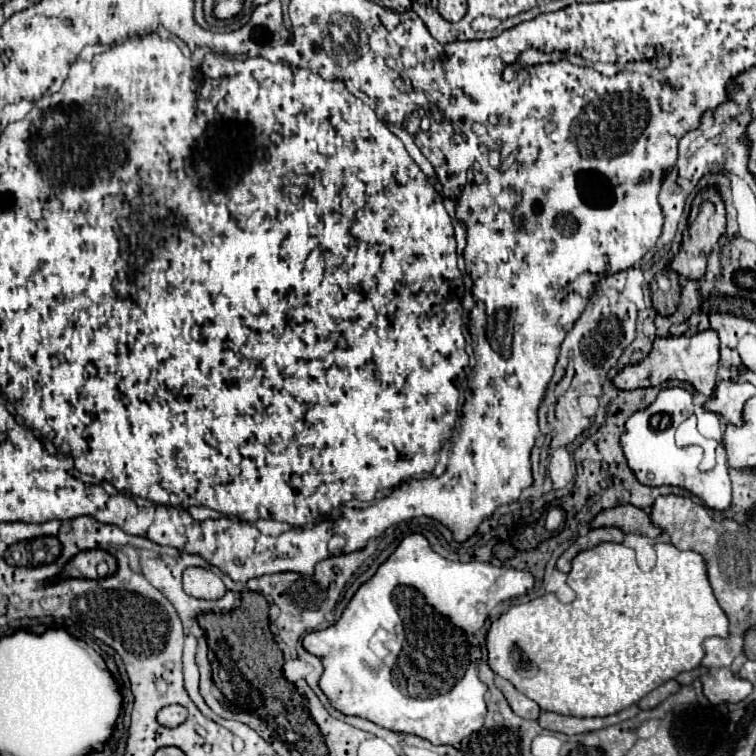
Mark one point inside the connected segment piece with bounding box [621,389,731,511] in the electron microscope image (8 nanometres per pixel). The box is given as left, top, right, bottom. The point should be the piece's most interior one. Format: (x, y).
(649, 440)

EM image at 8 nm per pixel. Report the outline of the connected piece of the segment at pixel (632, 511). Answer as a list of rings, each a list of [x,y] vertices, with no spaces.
[[[617,505],[611,509],[603,509],[591,521],[591,529],[597,527],[619,527],[623,533],[639,533],[647,537],[661,535],[661,531],[651,523],[649,515],[635,505]]]

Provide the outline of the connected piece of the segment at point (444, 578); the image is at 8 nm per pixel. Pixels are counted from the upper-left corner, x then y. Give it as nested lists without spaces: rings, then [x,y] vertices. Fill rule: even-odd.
[[[415,533],[415,535],[409,535],[405,537],[399,547],[389,555],[389,559],[377,569],[377,573],[367,581],[363,583],[355,595],[351,597],[349,605],[345,607],[343,611],[343,617],[323,629],[323,631],[313,631],[309,635],[305,635],[303,639],[303,647],[317,655],[321,661],[323,661],[323,675],[321,675],[321,681],[319,681],[319,687],[321,691],[327,695],[327,699],[331,701],[331,705],[335,709],[339,709],[341,713],[345,715],[355,715],[355,717],[363,717],[363,719],[369,719],[373,723],[377,723],[379,727],[385,727],[389,731],[399,731],[399,733],[411,733],[411,735],[417,735],[433,745],[451,745],[451,747],[459,747],[461,739],[471,735],[473,731],[479,731],[481,725],[483,725],[483,717],[485,717],[485,693],[487,693],[487,687],[479,681],[477,677],[477,671],[479,671],[479,659],[481,659],[481,647],[479,647],[479,641],[475,641],[475,633],[483,627],[485,623],[485,613],[489,613],[495,605],[499,605],[501,601],[505,599],[511,599],[511,597],[517,597],[517,595],[523,595],[527,589],[533,587],[533,575],[529,571],[519,571],[519,569],[513,569],[513,567],[495,567],[491,563],[453,563],[441,555],[437,555],[431,547],[429,547],[429,541]],[[479,605],[485,607],[485,611],[479,611]]]

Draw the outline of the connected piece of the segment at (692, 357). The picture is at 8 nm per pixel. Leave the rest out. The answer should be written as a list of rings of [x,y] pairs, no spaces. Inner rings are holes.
[[[707,329],[693,337],[665,337],[655,339],[651,353],[637,365],[627,365],[615,379],[613,385],[617,389],[639,389],[639,387],[659,387],[661,383],[673,381],[687,381],[695,387],[695,391],[711,397],[715,391],[715,377],[717,377],[717,363],[719,363],[719,339],[717,333]]]

